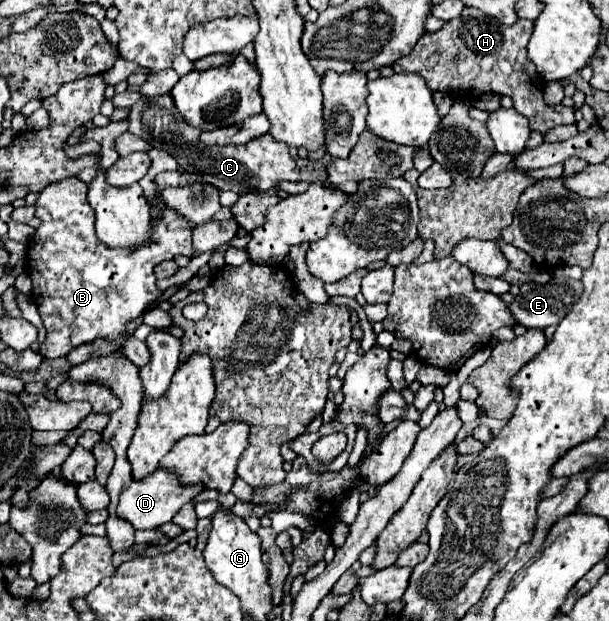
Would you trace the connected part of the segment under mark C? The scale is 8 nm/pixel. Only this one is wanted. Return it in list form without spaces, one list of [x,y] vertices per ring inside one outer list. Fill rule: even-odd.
[[[171,94],[141,98],[131,108],[127,122],[131,134],[141,136],[143,130],[143,138],[155,144],[155,148],[171,152],[171,156],[175,156],[175,160],[179,162],[179,168],[191,174],[199,174],[207,184],[219,190],[233,190],[237,194],[245,194],[247,190],[269,190],[283,180],[299,180],[299,170],[289,154],[287,144],[277,142],[271,134],[265,134],[263,138],[253,138],[251,142],[241,146],[209,146],[199,142],[201,132],[197,128],[191,128],[183,120]]]

